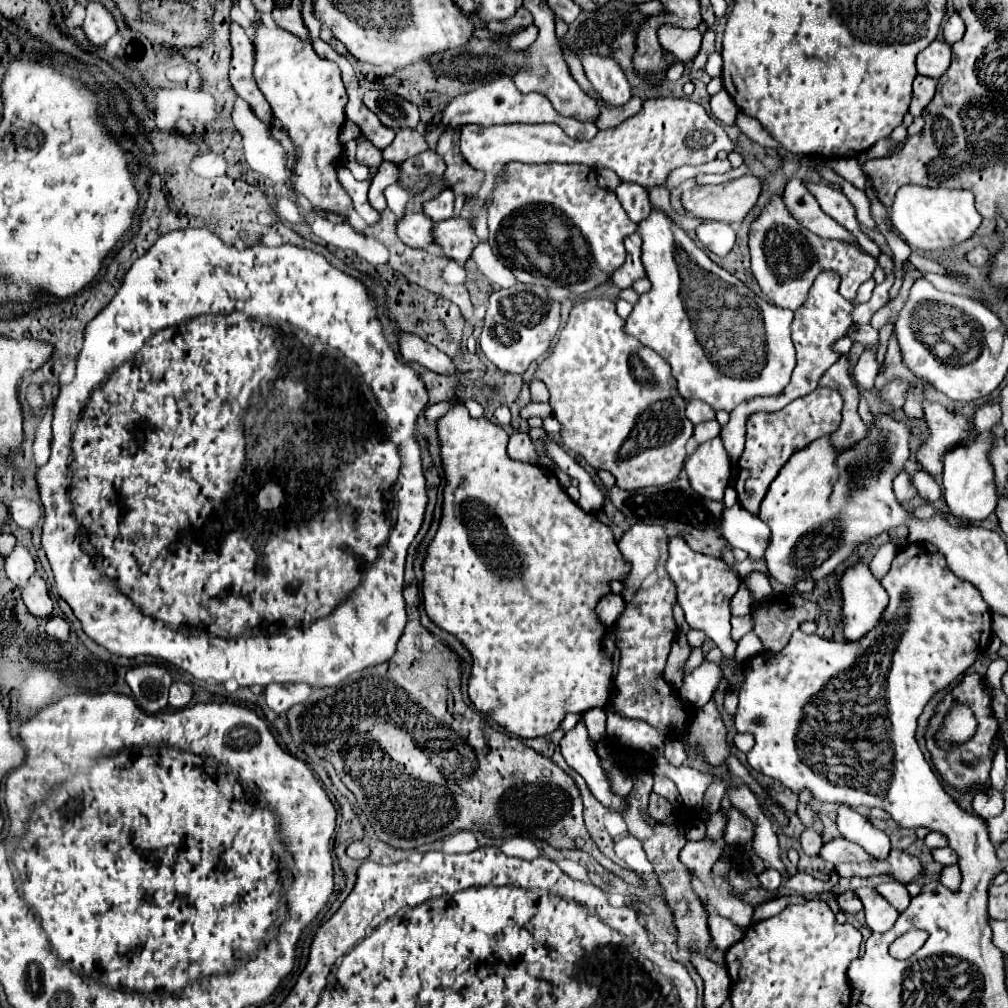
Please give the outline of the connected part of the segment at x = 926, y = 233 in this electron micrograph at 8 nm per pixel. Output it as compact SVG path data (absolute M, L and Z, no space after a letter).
M904 185L898 189L892 205L892 223L900 231L902 239L916 249L936 251L964 243L974 235L982 217L974 209L972 191L958 191L946 187L922 187Z

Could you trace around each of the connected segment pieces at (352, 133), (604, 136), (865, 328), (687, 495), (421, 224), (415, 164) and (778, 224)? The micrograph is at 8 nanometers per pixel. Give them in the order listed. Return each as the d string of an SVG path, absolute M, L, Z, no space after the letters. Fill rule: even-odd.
M346 121L346 125L342 127L342 133L340 133L340 141L342 143L348 143L350 139L356 139L360 135L360 127L352 121Z
M646 99L642 105L642 111L630 119L626 119L620 127L598 131L598 135L592 141L576 141L570 139L560 125L556 123L508 123L508 125L476 125L468 123L460 127L460 149L462 155L466 155L466 161L474 165L474 169L484 171L485 178L476 195L476 201L466 205L462 209L462 217L478 215L478 225L486 227L486 209L490 203L491 194L494 188L496 173L510 161L522 161L522 163L584 163L594 169L612 169L622 181L640 183L644 187L664 187L670 173L682 165L700 165L716 159L716 153L726 149L734 151L734 143L726 135L724 127L716 123L702 105L690 101L690 99Z
M856 325L848 331L848 337L852 337L854 341L860 341L862 345L866 343L876 343L878 345L878 331L872 329L870 325Z
M676 479L662 487L646 487L646 489L638 489L638 491L622 491L620 487L610 487L608 499L632 523L662 525L670 539L680 535L690 545L690 549L694 549L698 553L704 553L710 557L720 557L722 549L726 547L726 541L718 537L718 523L720 523L720 513L724 509L724 503L704 499L690 487L688 479Z
M404 213L396 221L396 233L400 241L404 241L410 247L426 247L432 241L432 221L424 217L424 213Z
M426 149L426 151L406 159L402 163L402 169L406 173L410 173L410 175L428 175L430 173L430 175L438 175L440 177L446 167L444 167L444 161L442 161L442 157L438 153Z
M784 193L770 197L760 215L750 227L750 255L752 273L768 299L782 309L798 309L804 303L804 295L812 281L824 273L834 271L840 275L840 295L854 301L856 289L868 281L876 269L876 259L856 245L840 239L824 239L806 227L788 211L784 203Z

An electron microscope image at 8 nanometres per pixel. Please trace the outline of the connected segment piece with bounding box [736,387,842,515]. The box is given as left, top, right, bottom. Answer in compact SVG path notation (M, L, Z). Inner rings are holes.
M818 387L806 397L794 399L790 405L776 413L756 413L746 425L746 449L738 461L740 473L736 479L736 491L740 505L752 515L758 513L760 501L774 481L776 473L784 467L792 453L804 449L810 441L832 433L842 421L842 395L834 389ZM772 455L772 457L770 457Z

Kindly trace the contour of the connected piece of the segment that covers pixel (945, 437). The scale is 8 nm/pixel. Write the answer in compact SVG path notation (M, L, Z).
M926 399L922 403L922 409L928 425L928 435L924 435L922 445L916 449L916 461L926 473L938 477L942 475L944 455L968 439L970 419Z

